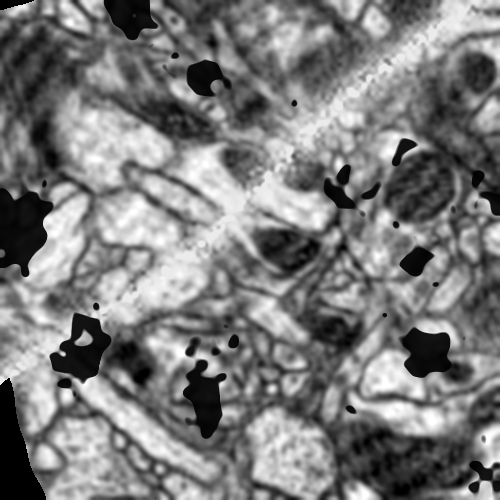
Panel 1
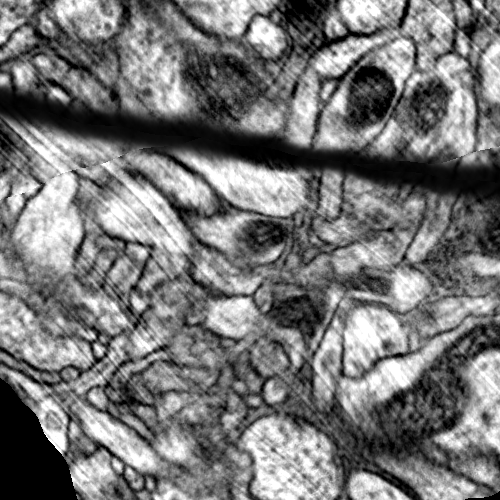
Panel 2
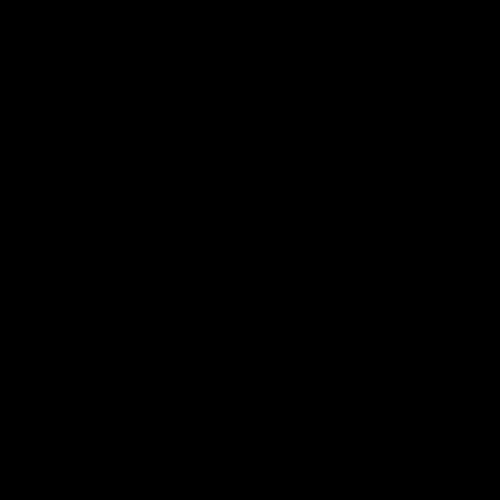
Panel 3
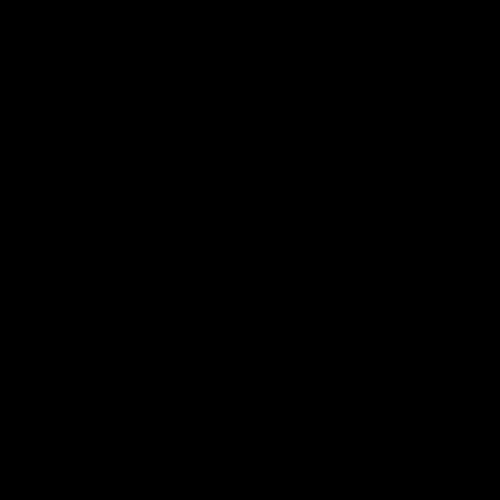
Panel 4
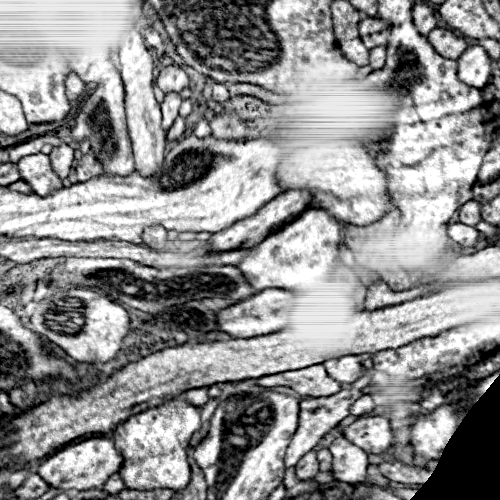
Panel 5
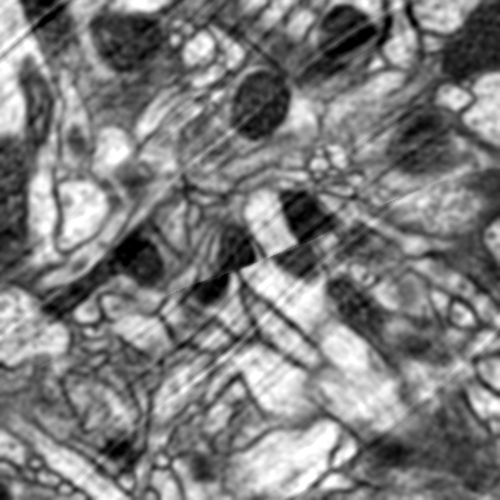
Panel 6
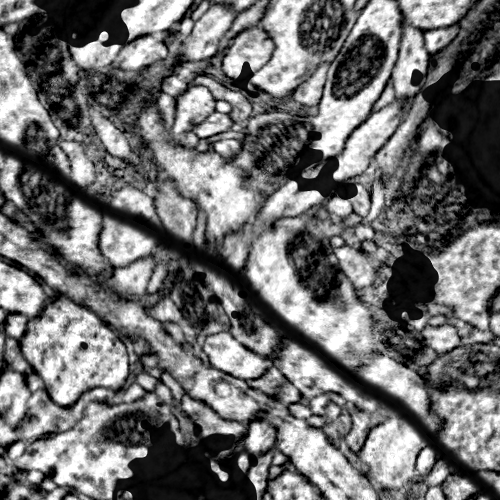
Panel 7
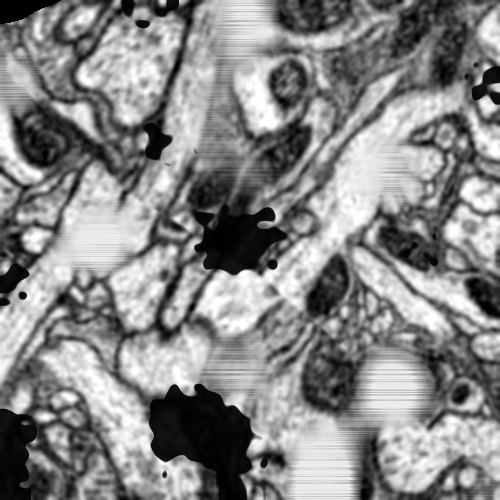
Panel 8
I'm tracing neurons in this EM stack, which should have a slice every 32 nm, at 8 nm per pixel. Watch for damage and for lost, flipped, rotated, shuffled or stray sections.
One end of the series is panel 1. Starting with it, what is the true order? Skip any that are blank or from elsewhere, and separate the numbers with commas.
1, 6, 2, 7, 8, 5

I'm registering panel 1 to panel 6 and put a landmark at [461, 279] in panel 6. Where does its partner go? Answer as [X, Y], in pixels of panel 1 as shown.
[179, 19]

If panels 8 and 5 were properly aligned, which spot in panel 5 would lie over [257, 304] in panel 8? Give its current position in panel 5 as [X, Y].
[243, 155]

